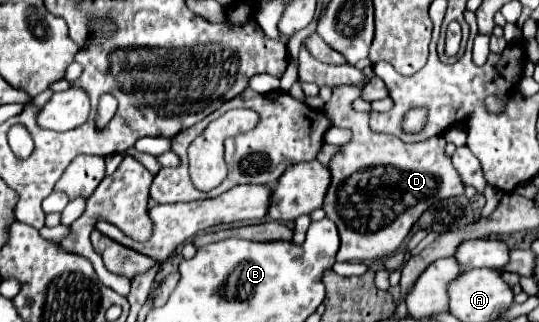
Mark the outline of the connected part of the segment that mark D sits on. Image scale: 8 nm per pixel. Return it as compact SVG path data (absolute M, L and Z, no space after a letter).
M335 87L333 97L329 103L325 103L325 113L335 121L335 127L349 127L353 131L353 139L341 147L341 151L333 157L329 169L331 169L331 191L327 191L323 211L325 215L337 225L341 247L337 251L337 261L375 261L383 259L391 253L395 253L405 237L409 235L411 227L417 223L417 219L437 201L457 197L465 193L465 185L455 171L451 157L445 153L445 137L429 137L419 143L403 143L395 135L387 133L375 133L369 127L369 113L357 113L353 111L351 103L359 97L357 87Z

